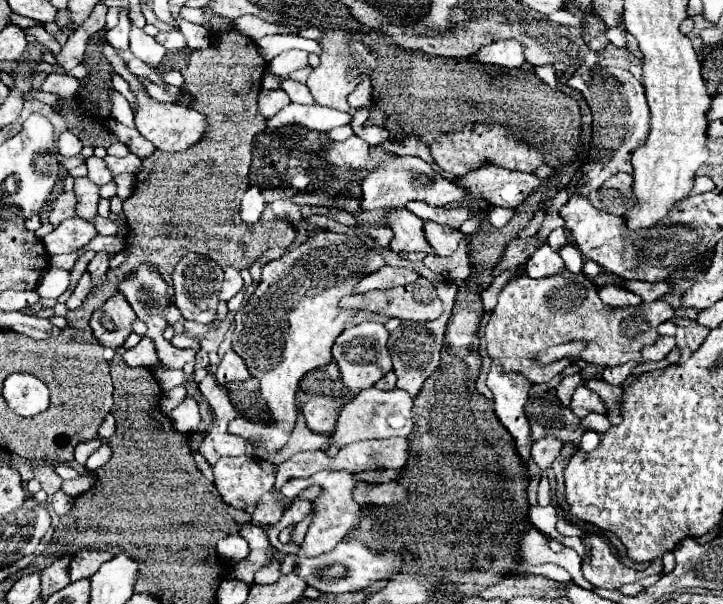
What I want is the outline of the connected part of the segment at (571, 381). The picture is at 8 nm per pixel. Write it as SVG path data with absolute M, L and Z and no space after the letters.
M574 373L574 375L566 375L560 383L558 383L558 387L556 387L556 393L558 393L558 399L568 407L568 403L570 403L570 399L572 399L572 393L574 393L574 389L578 387L582 383L582 375L580 373Z

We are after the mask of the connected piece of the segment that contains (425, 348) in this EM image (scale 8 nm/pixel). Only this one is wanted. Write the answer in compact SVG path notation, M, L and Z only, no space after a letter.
M444 281L436 289L438 289L438 295L442 295L442 303L446 305L440 319L402 323L394 333L390 333L390 339L388 339L388 349L390 349L392 363L394 363L394 373L398 375L396 383L398 383L398 387L404 387L412 397L418 395L422 383L432 375L432 371L440 363L440 349L442 349L442 341L444 341L444 331L446 331L450 311L454 307L454 297L456 297L458 285L452 281Z

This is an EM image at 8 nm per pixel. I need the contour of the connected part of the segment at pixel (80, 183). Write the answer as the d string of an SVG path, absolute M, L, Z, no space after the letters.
M78 177L74 179L74 193L76 193L76 199L78 199L78 205L76 205L76 215L90 221L96 217L96 205L100 201L100 191L98 187L86 179L86 177Z

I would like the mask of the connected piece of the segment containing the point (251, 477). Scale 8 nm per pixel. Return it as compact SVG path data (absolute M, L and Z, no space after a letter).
M224 457L214 465L214 485L220 497L236 507L246 509L256 505L258 499L274 489L276 467L268 463L268 471L258 457Z

